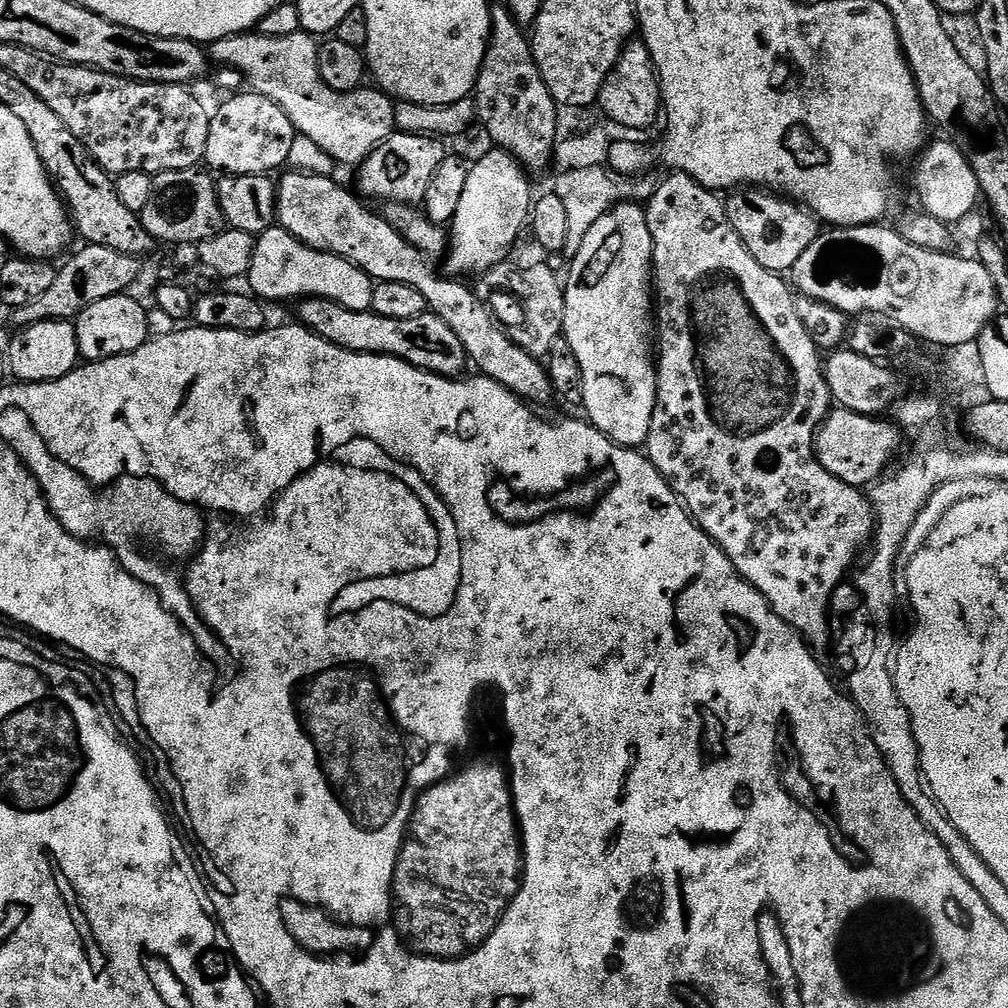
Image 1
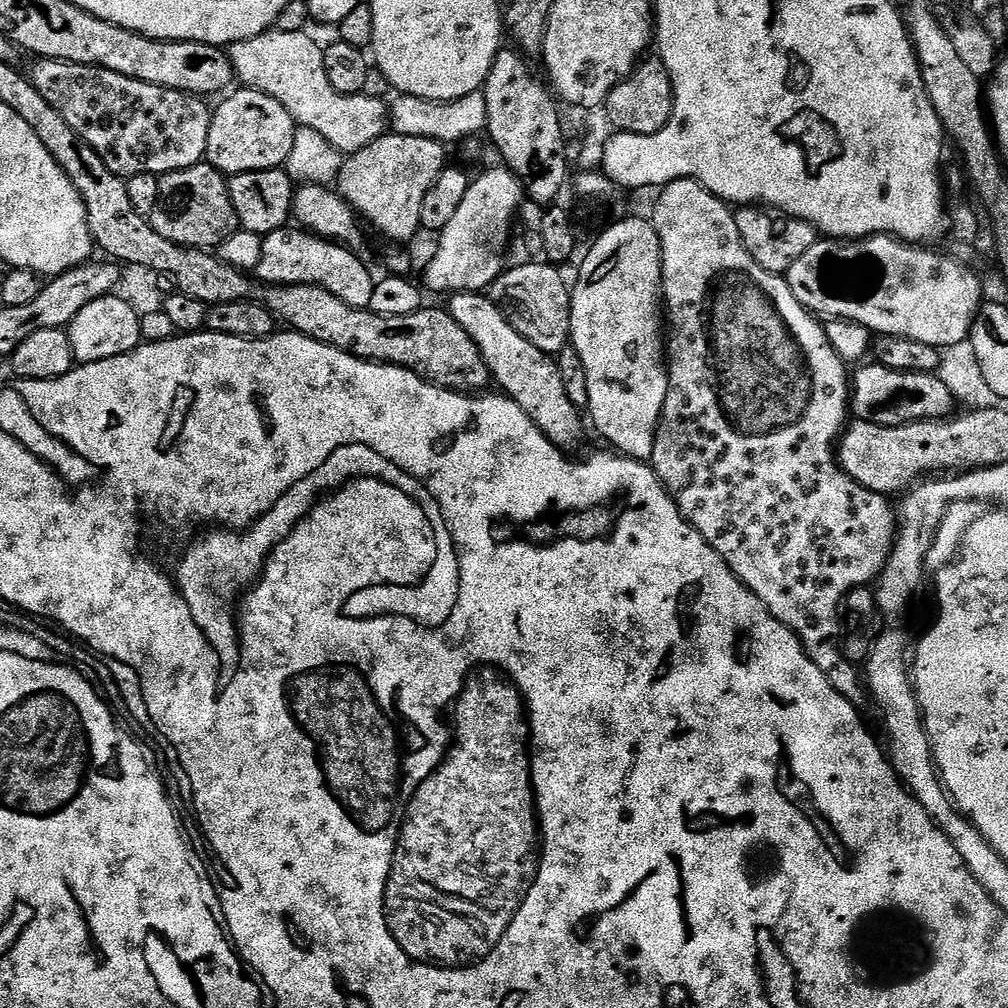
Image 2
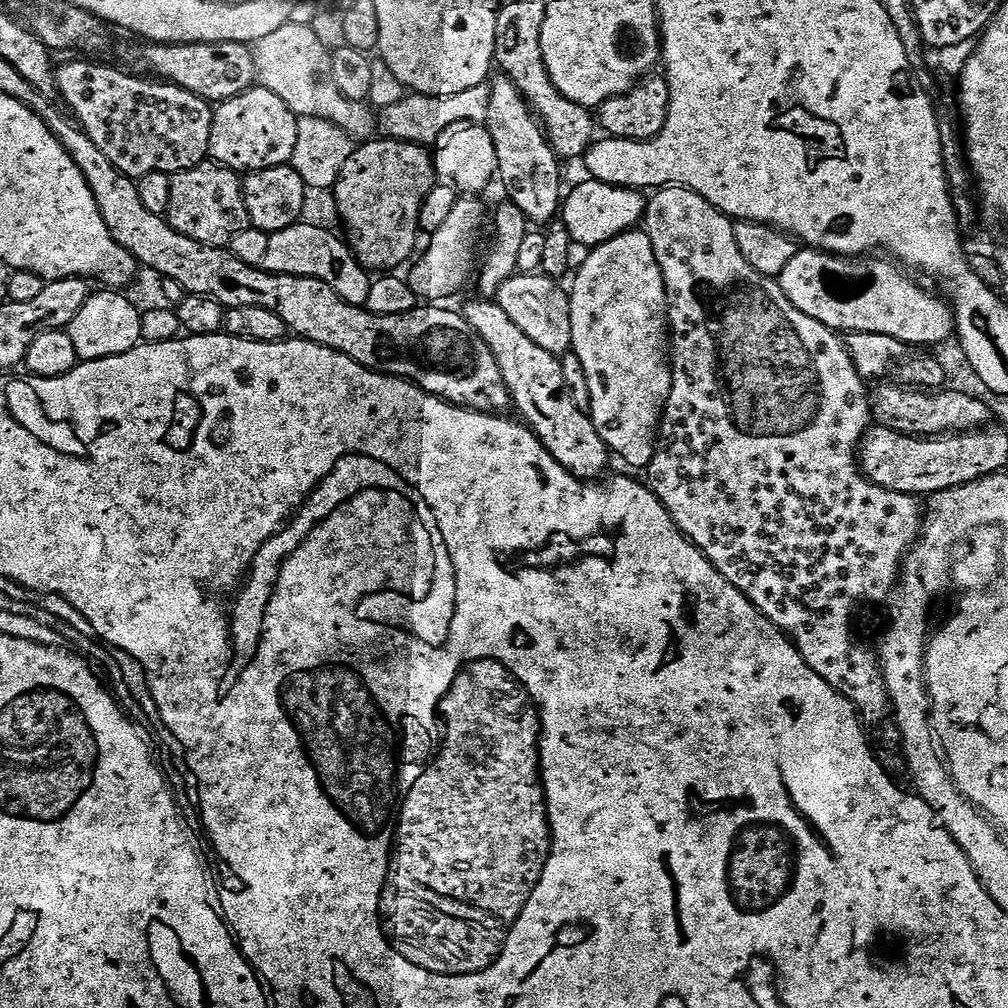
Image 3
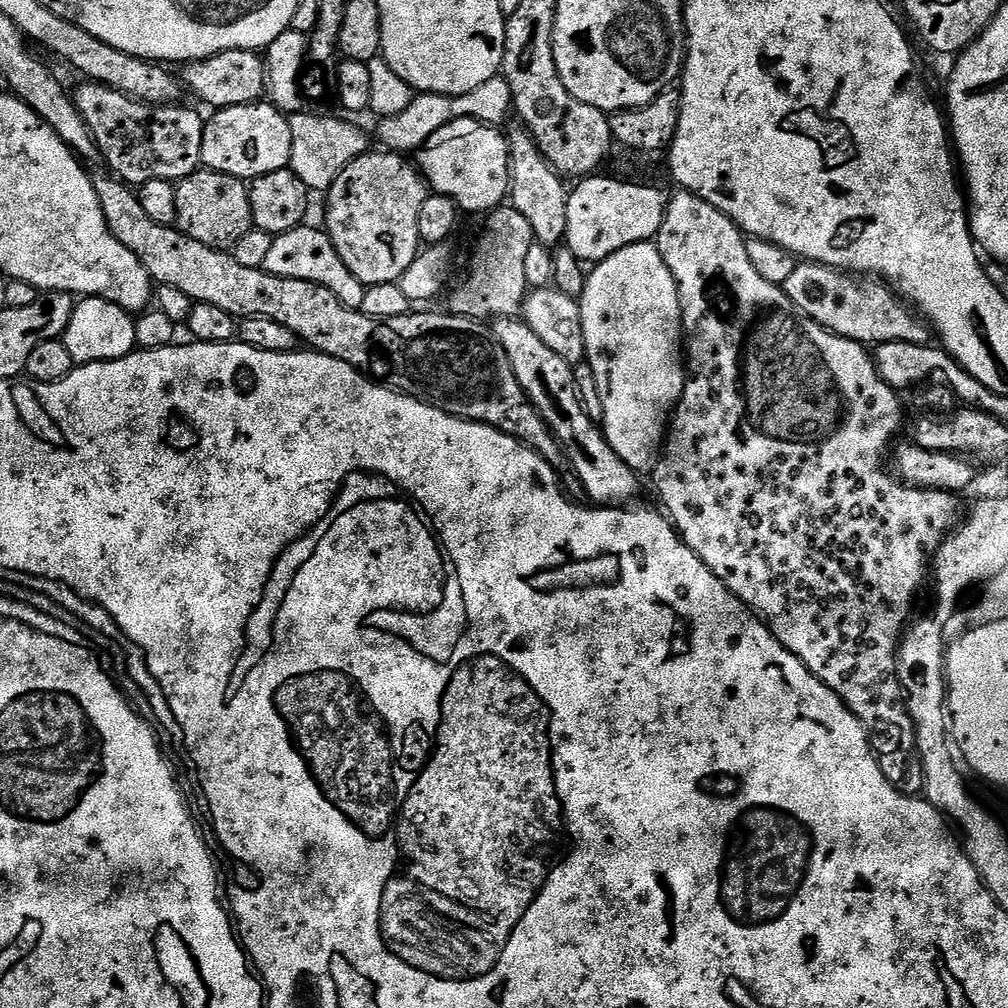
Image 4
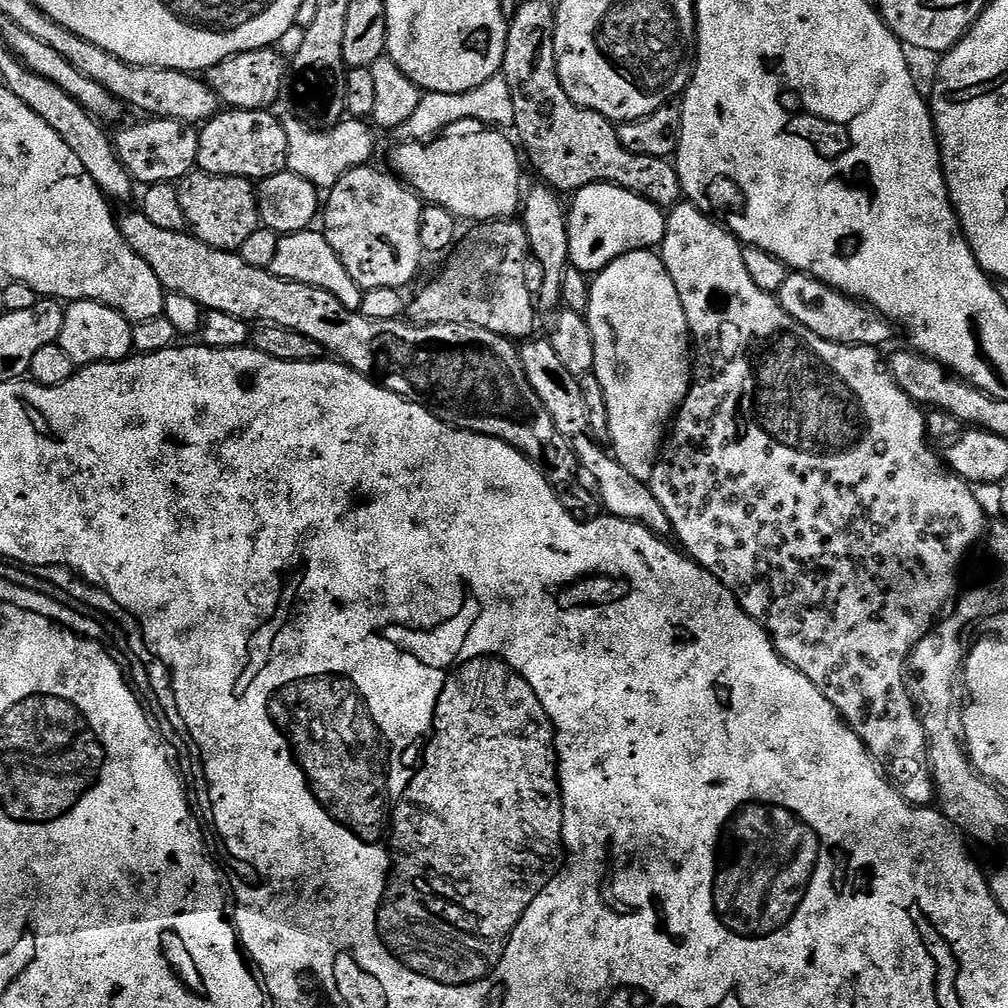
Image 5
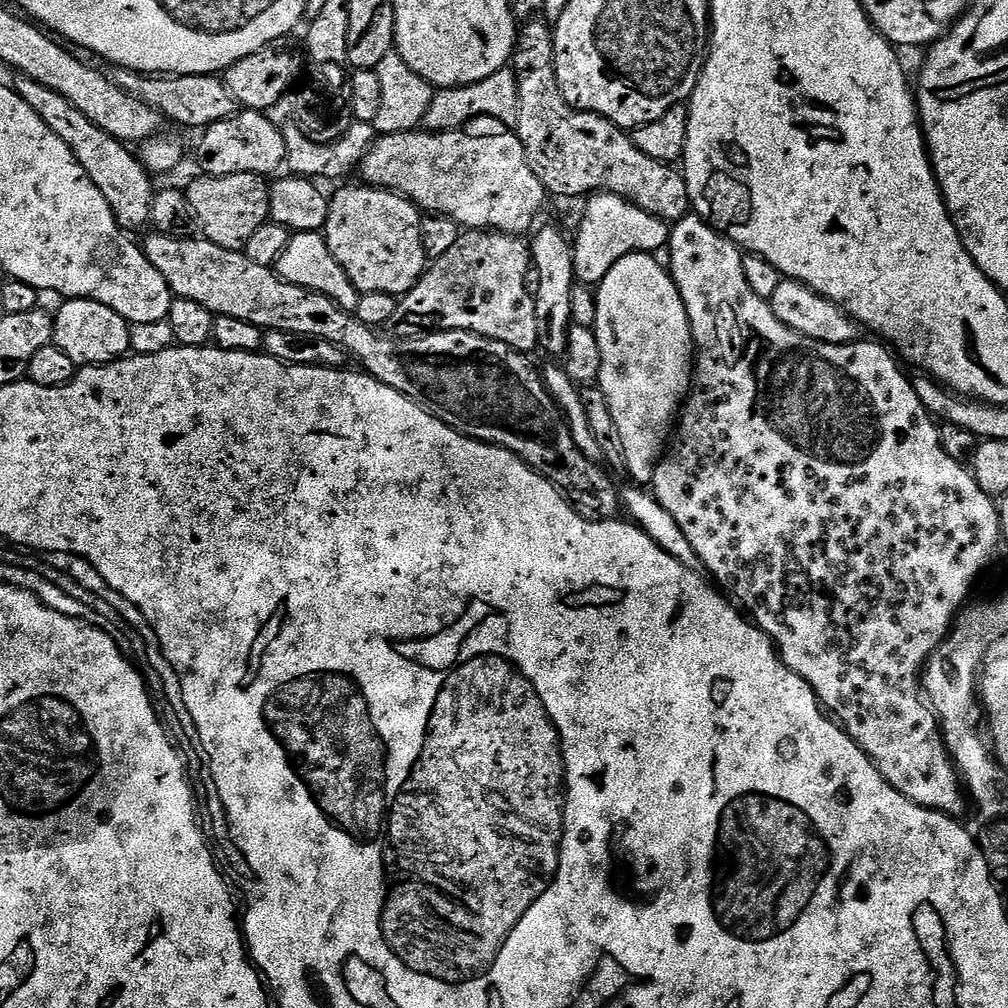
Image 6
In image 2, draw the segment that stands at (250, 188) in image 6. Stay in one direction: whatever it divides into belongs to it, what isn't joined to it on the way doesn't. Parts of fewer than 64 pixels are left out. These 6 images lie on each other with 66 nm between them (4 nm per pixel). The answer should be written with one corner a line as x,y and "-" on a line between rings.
201,162
190,166
186,170
168,172
159,177
158,202
150,217
150,223
162,238
170,238
170,242
180,245
181,248
202,248
205,250
216,250
226,238
230,238
236,232
241,231
240,219
234,210
234,202
230,202
230,190
225,173
207,162

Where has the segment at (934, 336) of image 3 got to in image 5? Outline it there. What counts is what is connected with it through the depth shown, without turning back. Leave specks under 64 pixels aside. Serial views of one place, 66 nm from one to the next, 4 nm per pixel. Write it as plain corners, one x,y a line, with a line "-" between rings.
805,272
789,274
778,294
778,299
782,310
786,310
790,318
802,322
802,326
818,334
818,338
835,344
861,344
867,348
879,349
880,344
886,343
894,331
893,325
885,320
875,308
844,295
837,288
831,288

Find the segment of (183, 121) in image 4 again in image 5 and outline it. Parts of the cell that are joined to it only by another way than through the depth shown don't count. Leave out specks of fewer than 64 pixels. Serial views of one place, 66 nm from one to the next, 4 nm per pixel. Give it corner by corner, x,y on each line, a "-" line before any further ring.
140,118
137,124
126,125
114,136
116,154
122,166
140,186
171,184
183,180
196,168
199,141
199,131
193,125
159,118

